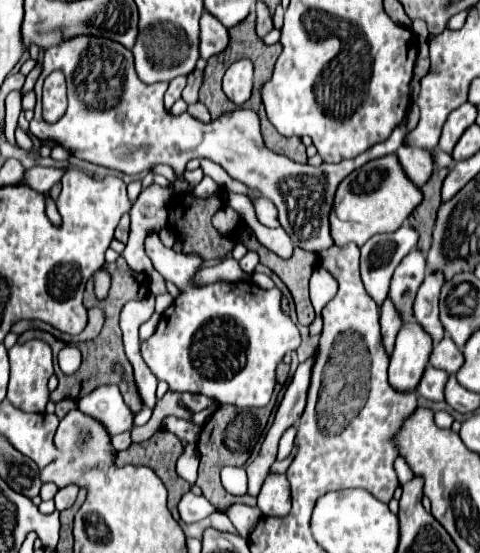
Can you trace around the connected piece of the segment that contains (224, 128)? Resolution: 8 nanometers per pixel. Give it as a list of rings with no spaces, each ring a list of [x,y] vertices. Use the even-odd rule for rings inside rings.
[[[73,37],[71,41],[63,41],[59,49],[47,49],[45,53],[43,73],[33,89],[36,105],[29,131],[39,141],[55,141],[77,159],[127,175],[151,171],[159,163],[171,165],[175,173],[181,175],[189,159],[207,157],[221,165],[233,179],[271,199],[279,211],[279,223],[291,237],[293,245],[313,253],[321,253],[333,245],[329,233],[329,209],[339,181],[367,161],[395,153],[403,143],[407,129],[411,131],[419,121],[419,107],[411,105],[403,127],[395,129],[387,141],[337,165],[321,163],[319,167],[311,167],[267,149],[261,139],[259,115],[255,111],[239,107],[223,113],[221,123],[199,123],[191,115],[171,115],[163,107],[165,89],[167,83],[145,85],[135,75],[131,51],[123,45],[103,37]],[[55,69],[61,69],[67,77],[69,107],[57,123],[47,123],[42,117],[41,107],[43,79]]]

